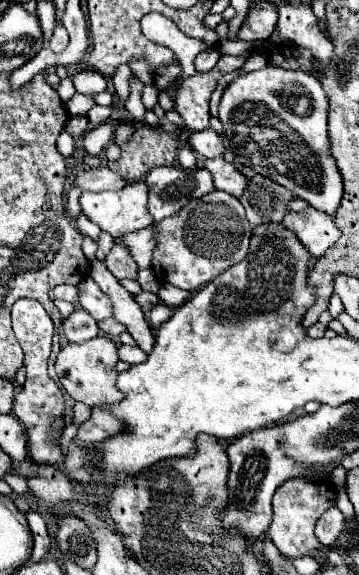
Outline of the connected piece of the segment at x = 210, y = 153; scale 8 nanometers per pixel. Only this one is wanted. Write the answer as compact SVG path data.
M203 129L203 131L193 133L193 135L189 137L189 145L193 147L195 153L203 155L205 159L221 157L221 155L225 153L221 135L219 135L215 129Z

